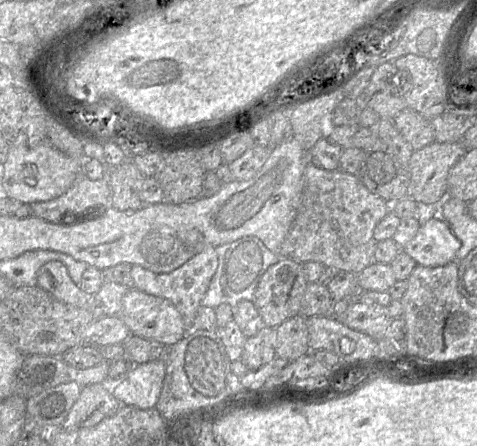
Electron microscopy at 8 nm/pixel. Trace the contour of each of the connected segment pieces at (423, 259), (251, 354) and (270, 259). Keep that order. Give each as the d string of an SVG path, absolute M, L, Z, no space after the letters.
M423 213L417 234L402 251L418 265L439 267L455 261L460 247L460 240L443 218Z
M264 326L256 335L248 337L241 359L248 370L258 370L276 357L276 329Z
M255 236L242 237L236 241L219 245L216 251L219 259L218 268L202 299L203 307L216 308L223 303L234 307L242 300L254 302L255 291L264 273L281 259Z

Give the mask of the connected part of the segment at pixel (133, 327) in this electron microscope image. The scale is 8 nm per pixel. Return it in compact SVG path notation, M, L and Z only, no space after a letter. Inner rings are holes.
M135 287L129 288L124 295L120 317L131 334L155 340L166 347L176 344L188 332L171 300L147 294Z

